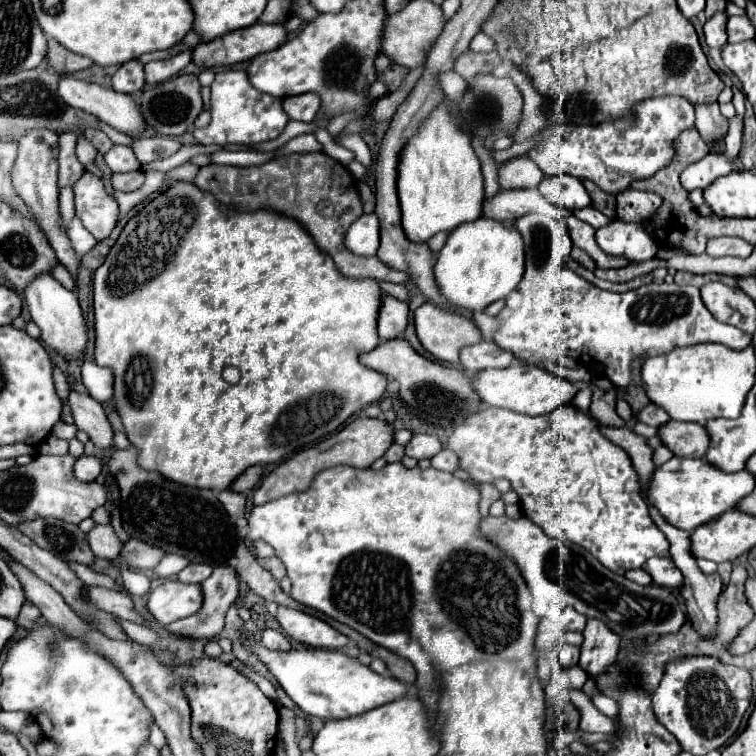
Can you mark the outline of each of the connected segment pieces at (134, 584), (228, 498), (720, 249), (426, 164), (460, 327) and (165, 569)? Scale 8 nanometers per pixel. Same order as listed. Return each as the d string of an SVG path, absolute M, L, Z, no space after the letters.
M126 564L121 565L123 588L129 595L145 595L150 589L150 580L139 572L129 570Z
M222 490L222 492L218 492L218 500L222 502L222 506L226 508L226 512L230 516L244 512L244 504L246 504L244 494L238 494L238 492L232 492L232 490Z
M712 238L708 240L706 254L712 258L720 256L750 256L752 254L752 244L748 244L742 238Z
M438 104L416 128L416 134L402 148L398 158L398 198L402 210L402 228L406 236L414 242L426 242L430 236L442 230L452 230L464 222L474 222L482 216L484 202L484 176L480 170L480 160L472 148L472 138L466 134L458 118L450 112L446 104Z
M432 302L422 304L414 312L416 334L422 346L436 358L458 364L460 350L482 340L480 328L472 318L442 310Z
M168 554L166 558L162 558L162 562L154 568L154 572L160 578L168 578L172 574L178 574L180 570L184 570L190 562L186 562L186 558L178 558L178 554Z

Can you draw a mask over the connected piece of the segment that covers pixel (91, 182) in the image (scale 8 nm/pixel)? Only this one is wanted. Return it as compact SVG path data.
M92 172L82 174L82 178L74 184L74 204L82 226L98 242L110 236L120 216L120 208L118 202L106 194L106 188L98 176Z

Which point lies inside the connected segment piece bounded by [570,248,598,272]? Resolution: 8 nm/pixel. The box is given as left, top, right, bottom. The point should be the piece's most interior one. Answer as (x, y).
(579, 255)

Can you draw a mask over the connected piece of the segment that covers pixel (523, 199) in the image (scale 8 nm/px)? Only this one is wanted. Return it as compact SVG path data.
M536 188L532 190L500 190L490 202L484 204L484 216L494 220L516 220L524 214L550 214L558 216L556 208L538 194Z

